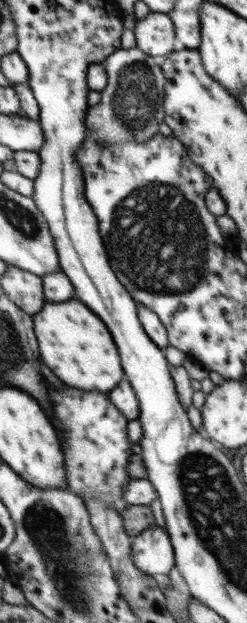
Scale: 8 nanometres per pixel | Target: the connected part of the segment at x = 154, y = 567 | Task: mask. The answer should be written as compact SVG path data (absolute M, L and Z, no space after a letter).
M156 523L147 528L142 534L133 537L131 547L133 563L136 565L136 568L139 568L145 574L152 574L160 579L162 576L168 575L168 572L172 570L172 566L175 566L175 552L170 535L167 529L158 527Z

